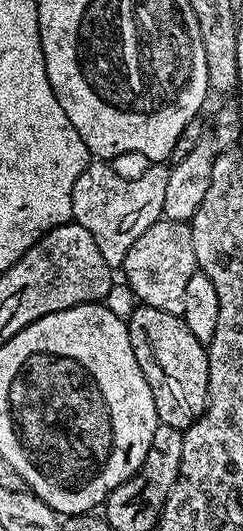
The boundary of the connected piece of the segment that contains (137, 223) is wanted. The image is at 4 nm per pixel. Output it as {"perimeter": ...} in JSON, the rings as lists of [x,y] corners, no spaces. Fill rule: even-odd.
{"perimeter":[[[107,161],[88,162],[81,177],[77,177],[77,181],[73,185],[71,218],[85,229],[89,229],[93,241],[97,241],[97,249],[101,249],[101,257],[105,257],[105,261],[112,269],[119,269],[122,268],[133,241],[137,241],[137,237],[141,237],[141,233],[145,233],[145,229],[149,229],[149,225],[153,225],[158,219],[163,218],[165,184],[169,182],[169,177],[167,176],[168,168],[163,165],[147,165],[147,168],[136,179],[126,179],[125,176],[118,175],[111,167],[114,166]]]}

